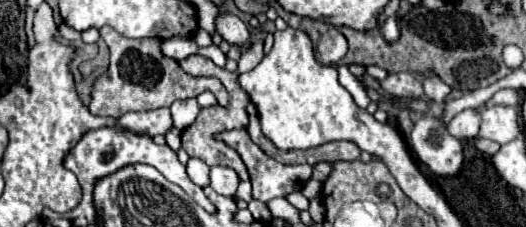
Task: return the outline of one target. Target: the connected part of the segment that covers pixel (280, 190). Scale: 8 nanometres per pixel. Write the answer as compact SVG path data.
M241 129L241 131L225 131L225 133L221 133L221 139L229 145L229 147L233 147L239 155L241 155L241 159L243 159L243 163L247 165L247 171L249 171L249 175L251 175L251 185L253 185L253 199L259 199L259 201L271 201L271 199L275 199L275 197L287 197L289 193L293 193L293 191L297 191L297 189L303 189L303 185L311 179L311 165L291 165L291 167L285 167L283 163L279 163L279 161L275 161L273 157L269 157L269 155L265 155L251 139L249 139L249 135L247 135L247 131L245 129Z

